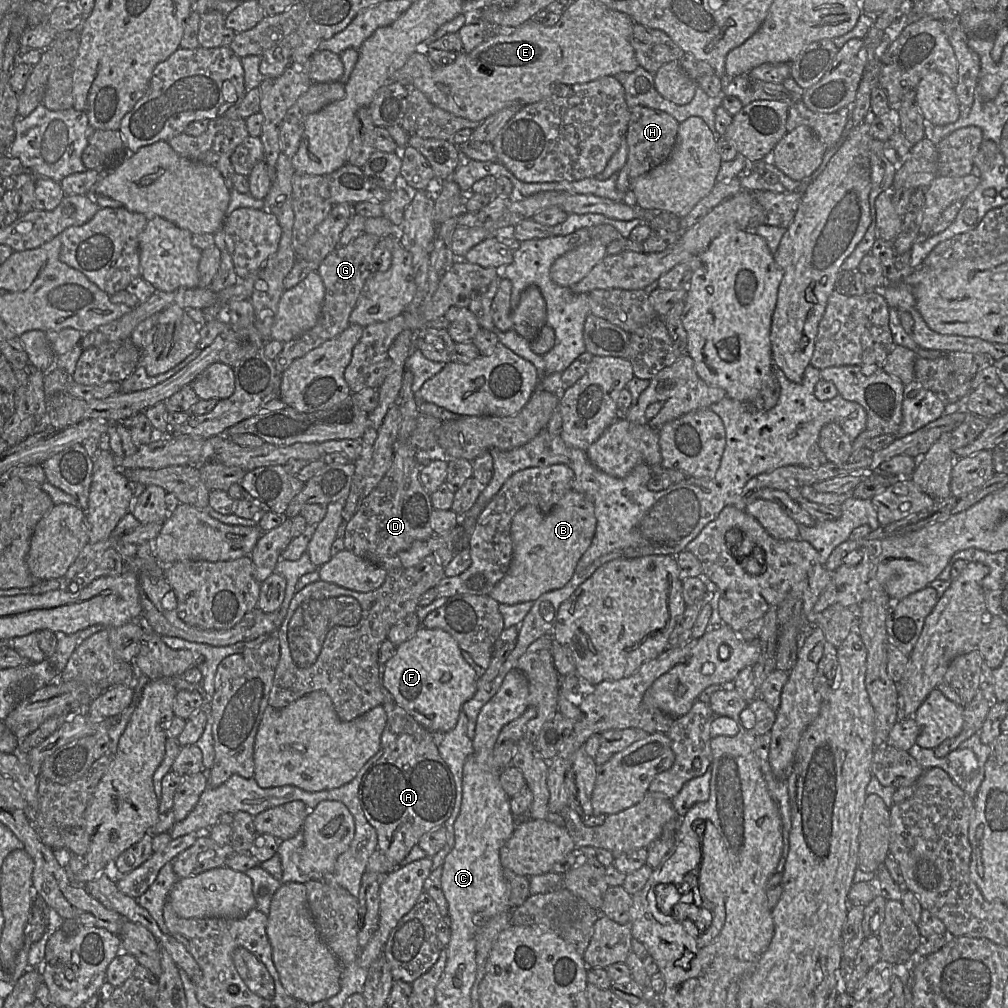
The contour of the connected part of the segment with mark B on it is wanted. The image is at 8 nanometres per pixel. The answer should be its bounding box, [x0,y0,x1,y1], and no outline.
[489,490,595,605]

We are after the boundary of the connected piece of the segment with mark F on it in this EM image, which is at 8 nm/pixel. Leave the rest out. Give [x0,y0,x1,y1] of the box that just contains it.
[384,626,478,732]

